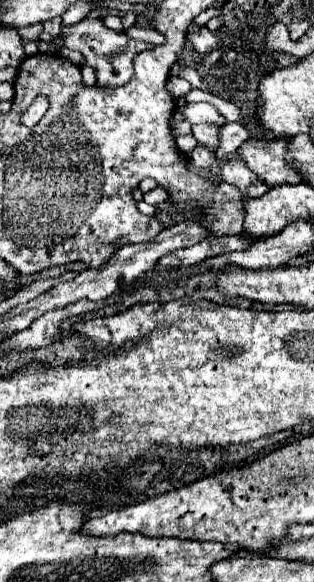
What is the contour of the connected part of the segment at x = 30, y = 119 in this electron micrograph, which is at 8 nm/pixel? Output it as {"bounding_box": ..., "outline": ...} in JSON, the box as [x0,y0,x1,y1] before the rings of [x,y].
{"bounding_box":[22,97,48,127],"outline":[[[38,97],[38,99],[36,99],[36,101],[22,113],[22,125],[26,125],[26,127],[34,127],[34,125],[44,117],[46,109],[48,109],[48,101],[46,101],[46,97]]]}

